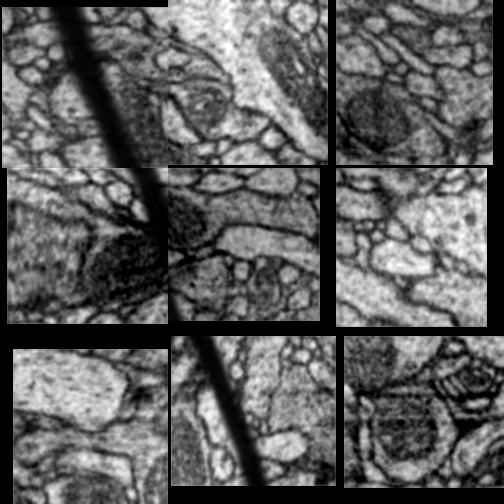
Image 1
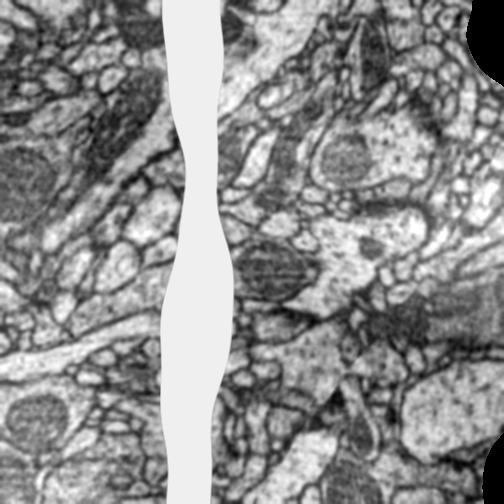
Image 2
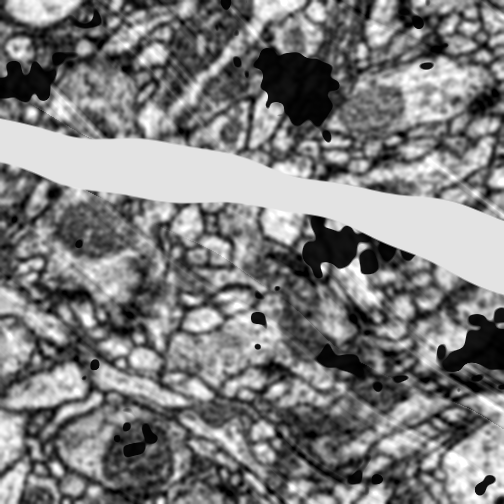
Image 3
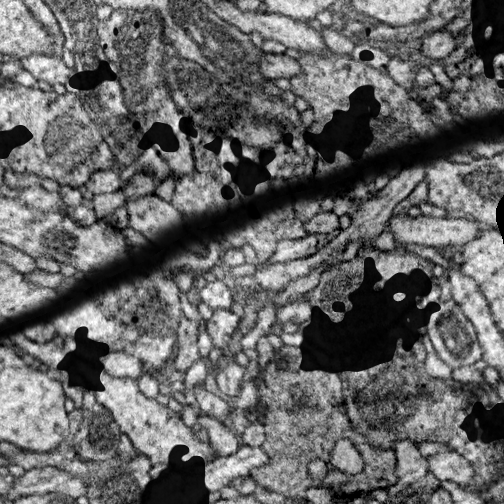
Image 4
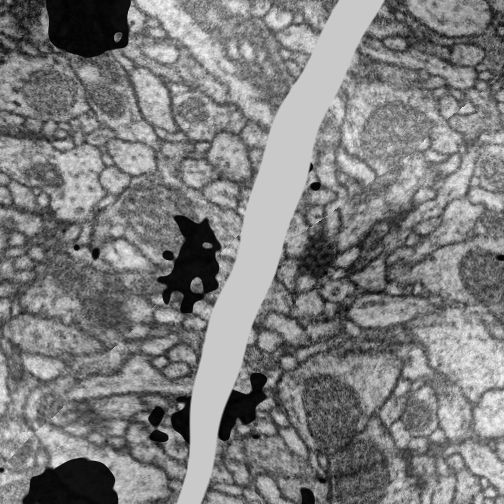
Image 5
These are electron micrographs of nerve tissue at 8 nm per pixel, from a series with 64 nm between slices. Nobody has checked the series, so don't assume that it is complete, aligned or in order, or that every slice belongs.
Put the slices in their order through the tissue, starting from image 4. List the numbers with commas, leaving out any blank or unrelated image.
4, 3, 5, 2, 1

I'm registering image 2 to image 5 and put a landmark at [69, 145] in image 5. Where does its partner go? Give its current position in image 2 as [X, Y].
[337, 216]

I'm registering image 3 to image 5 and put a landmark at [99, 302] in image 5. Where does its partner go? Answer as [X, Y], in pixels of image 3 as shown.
[357, 415]

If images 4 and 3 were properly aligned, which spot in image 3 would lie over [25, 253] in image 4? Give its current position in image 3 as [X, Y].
[429, 269]

